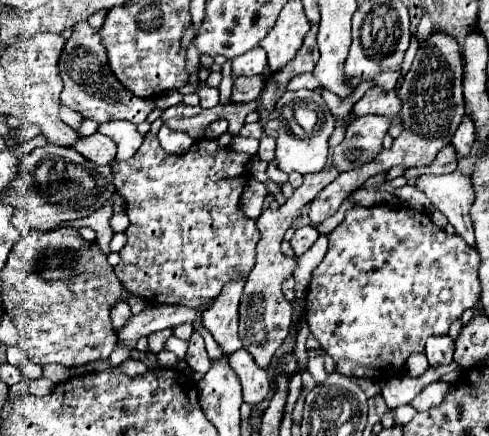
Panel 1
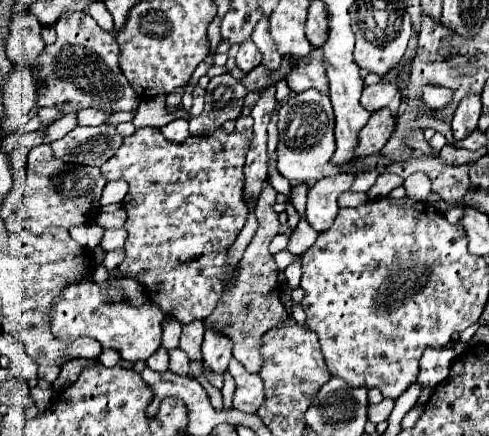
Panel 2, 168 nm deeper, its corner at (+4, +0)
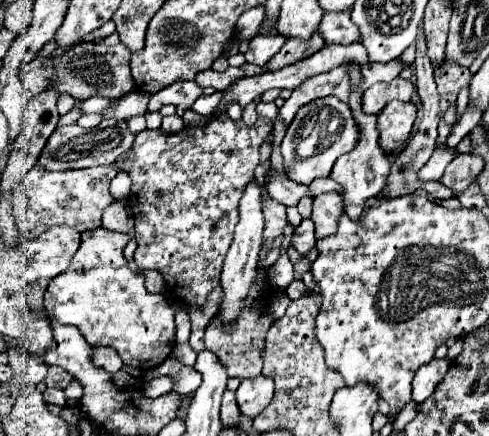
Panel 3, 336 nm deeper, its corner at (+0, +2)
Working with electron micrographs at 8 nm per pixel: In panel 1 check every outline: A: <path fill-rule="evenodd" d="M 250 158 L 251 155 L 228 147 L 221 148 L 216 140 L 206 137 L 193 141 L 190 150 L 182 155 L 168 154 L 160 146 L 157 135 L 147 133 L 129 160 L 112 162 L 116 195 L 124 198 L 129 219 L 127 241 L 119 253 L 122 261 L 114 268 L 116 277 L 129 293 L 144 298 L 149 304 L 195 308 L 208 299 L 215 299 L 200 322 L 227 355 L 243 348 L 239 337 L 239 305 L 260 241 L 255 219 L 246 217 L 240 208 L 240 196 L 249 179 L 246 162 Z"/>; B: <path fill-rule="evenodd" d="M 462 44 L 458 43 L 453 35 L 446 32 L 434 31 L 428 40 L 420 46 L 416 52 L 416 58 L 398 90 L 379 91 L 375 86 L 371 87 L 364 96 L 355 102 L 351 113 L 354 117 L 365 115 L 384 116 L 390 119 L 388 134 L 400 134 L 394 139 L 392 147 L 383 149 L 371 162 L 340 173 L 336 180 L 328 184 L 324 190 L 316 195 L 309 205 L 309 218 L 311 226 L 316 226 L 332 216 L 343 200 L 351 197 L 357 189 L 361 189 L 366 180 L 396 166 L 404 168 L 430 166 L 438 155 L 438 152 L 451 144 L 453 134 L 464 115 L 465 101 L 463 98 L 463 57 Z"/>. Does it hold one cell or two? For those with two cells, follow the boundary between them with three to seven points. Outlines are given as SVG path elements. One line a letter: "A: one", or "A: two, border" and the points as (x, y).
A: two, border (245, 276), (238, 274), (230, 279), (221, 288), (215, 299)
B: two, border (397, 90), (397, 97), (400, 101), (398, 117), (402, 126), (400, 134)

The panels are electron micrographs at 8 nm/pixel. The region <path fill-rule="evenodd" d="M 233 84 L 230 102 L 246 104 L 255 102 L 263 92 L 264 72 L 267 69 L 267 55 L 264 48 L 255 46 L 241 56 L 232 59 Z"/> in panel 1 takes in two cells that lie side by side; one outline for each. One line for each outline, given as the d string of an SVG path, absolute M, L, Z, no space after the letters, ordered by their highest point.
M255 46L241 56L232 59L232 75L233 76L254 76L261 75L267 69L267 55L264 48Z
M261 75L234 76L230 102L232 104L255 102L263 92L263 83L260 84L260 80L263 82Z

